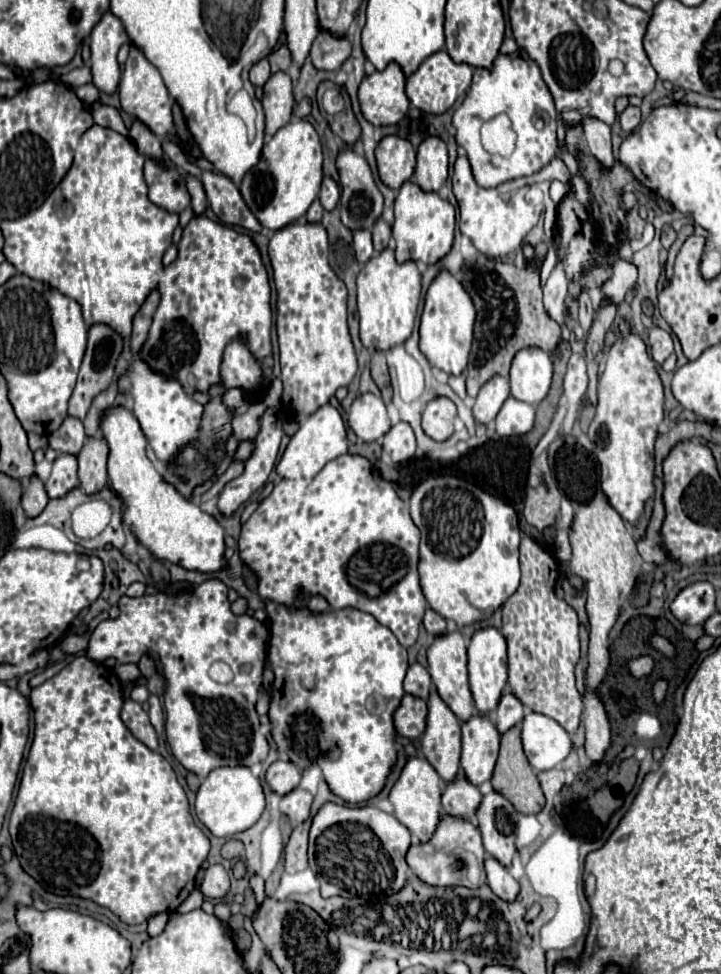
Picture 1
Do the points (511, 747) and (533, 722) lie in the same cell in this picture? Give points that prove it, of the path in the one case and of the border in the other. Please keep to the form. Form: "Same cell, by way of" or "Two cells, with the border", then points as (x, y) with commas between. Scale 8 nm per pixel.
Two cells, with the border (521, 724), (521, 742), (523, 745), (523, 750), (526, 754), (527, 760), (530, 762), (530, 765), (535, 769), (535, 772), (537, 772)

